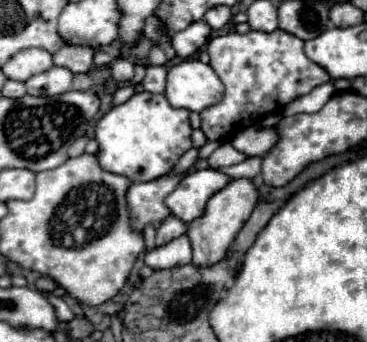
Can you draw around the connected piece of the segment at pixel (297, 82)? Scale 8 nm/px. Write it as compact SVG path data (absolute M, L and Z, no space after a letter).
M284 30L248 34L226 34L208 42L210 66L224 84L222 102L200 112L202 132L208 140L228 140L240 126L252 126L260 122L268 112L276 112L290 100L308 94L312 88L330 82L330 74L308 60L304 54L304 42Z

